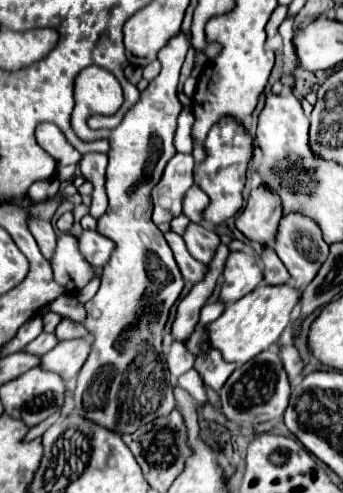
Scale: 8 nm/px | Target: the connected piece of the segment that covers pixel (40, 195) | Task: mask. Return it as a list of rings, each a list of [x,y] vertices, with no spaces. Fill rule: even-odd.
[[[52,177],[52,179],[36,181],[36,183],[30,187],[28,195],[30,195],[30,199],[34,199],[34,201],[44,201],[44,199],[56,195],[58,189],[60,189],[60,181],[58,181],[58,177]]]

